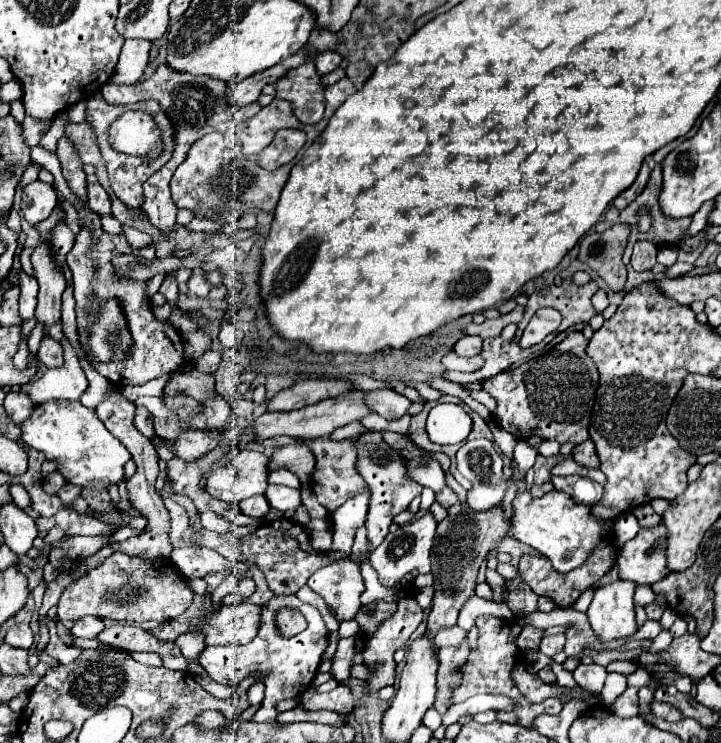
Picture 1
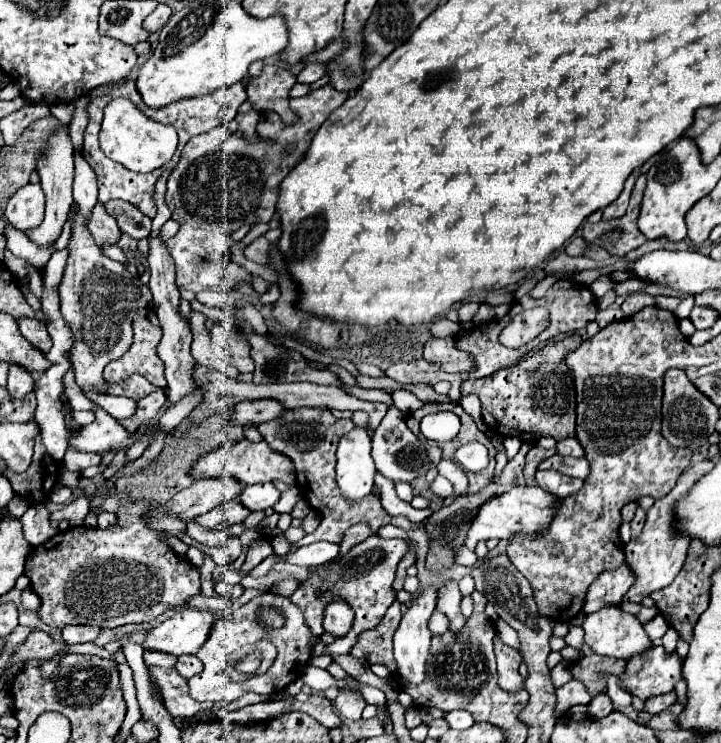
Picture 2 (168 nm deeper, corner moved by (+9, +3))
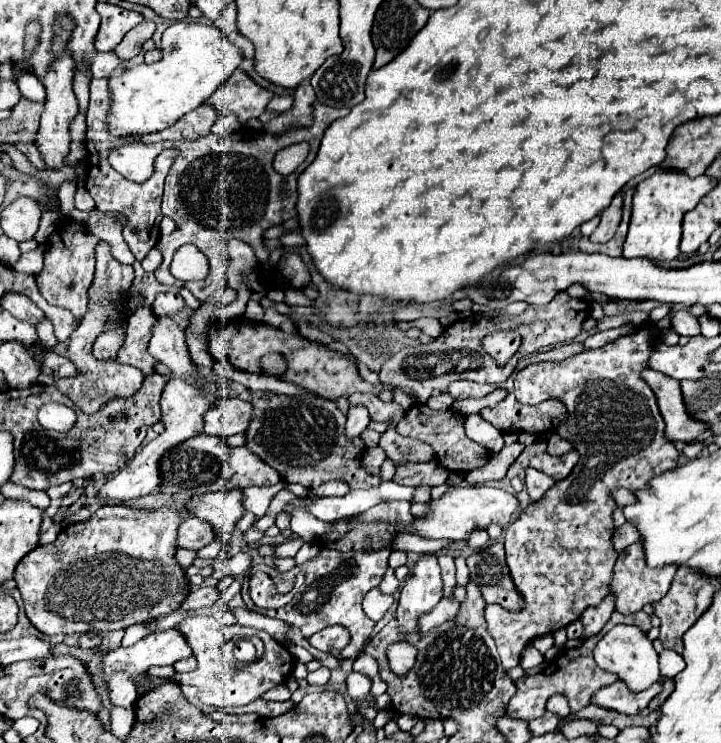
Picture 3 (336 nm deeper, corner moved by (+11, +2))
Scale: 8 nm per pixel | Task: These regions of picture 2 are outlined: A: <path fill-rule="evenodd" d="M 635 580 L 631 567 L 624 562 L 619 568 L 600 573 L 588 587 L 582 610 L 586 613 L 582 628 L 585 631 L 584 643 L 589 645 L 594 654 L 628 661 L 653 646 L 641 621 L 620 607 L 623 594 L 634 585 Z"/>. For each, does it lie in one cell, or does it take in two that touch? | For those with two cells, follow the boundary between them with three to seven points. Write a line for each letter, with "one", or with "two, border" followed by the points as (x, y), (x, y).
A: two, border (619, 604), (606, 603), (597, 610), (586, 613)

